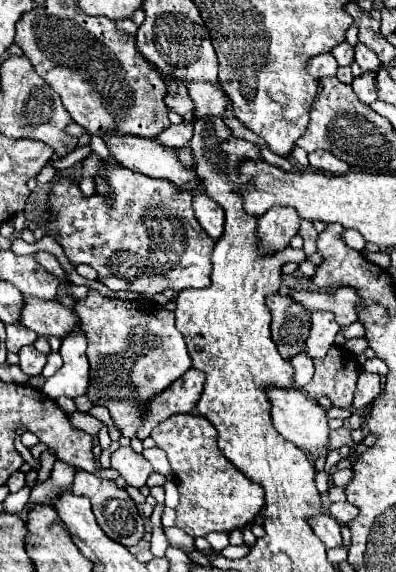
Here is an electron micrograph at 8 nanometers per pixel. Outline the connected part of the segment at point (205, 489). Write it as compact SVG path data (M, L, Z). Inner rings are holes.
M173 415L159 423L151 437L157 447L169 457L169 463L177 477L179 505L177 527L191 537L203 537L207 533L231 533L243 529L255 521L265 505L263 487L247 479L231 461L223 457L217 447L217 429L201 415Z

